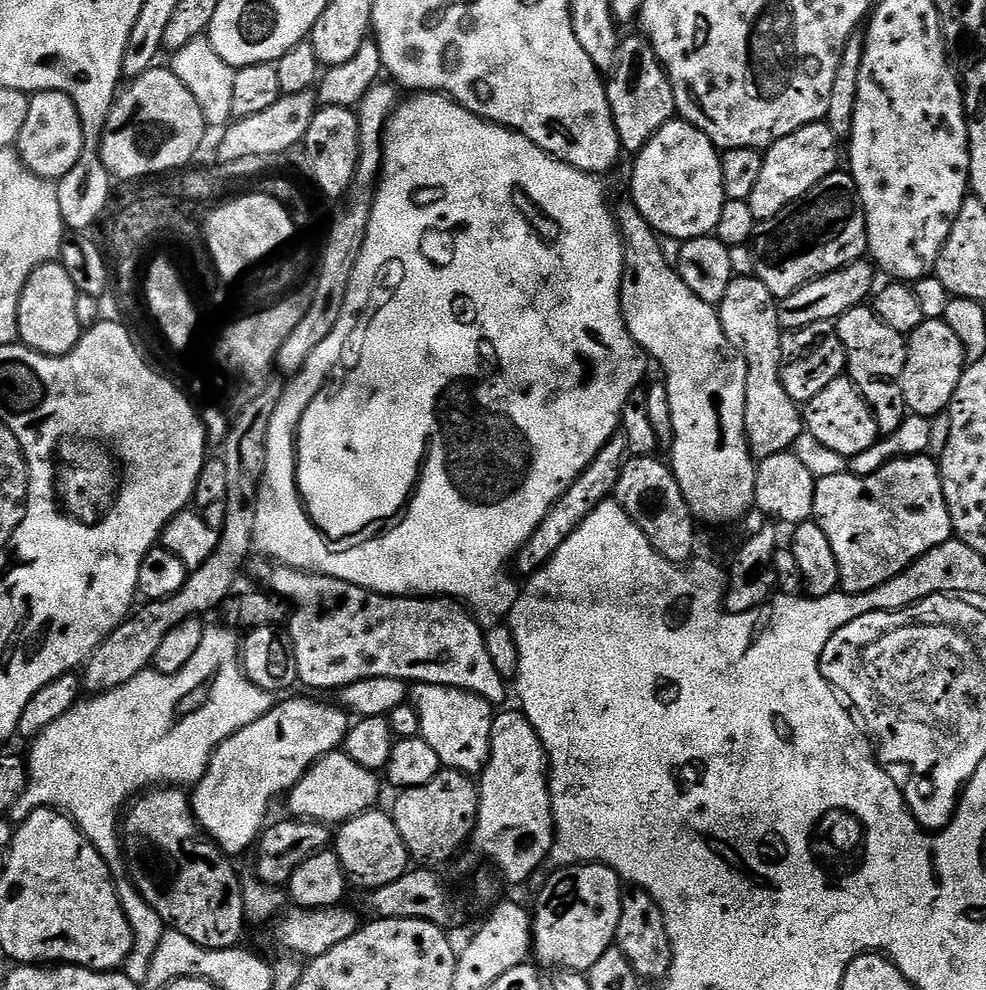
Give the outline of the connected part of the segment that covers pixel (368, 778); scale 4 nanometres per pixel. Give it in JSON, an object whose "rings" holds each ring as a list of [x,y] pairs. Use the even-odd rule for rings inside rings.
{"rings":[[[337,750],[324,756],[321,760],[317,760],[310,770],[306,770],[306,774],[297,784],[292,787],[291,792],[287,793],[288,808],[293,817],[302,820],[317,820],[329,826],[339,826],[353,820],[355,816],[361,816],[364,812],[371,812],[377,807],[376,799],[380,796],[380,780],[375,771],[366,766],[358,766],[358,762],[354,762],[348,753],[343,750]]]}

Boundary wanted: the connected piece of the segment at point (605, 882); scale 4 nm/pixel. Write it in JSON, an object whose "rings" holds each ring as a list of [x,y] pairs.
{"rings":[[[573,864],[556,870],[536,900],[536,912],[534,908],[531,913],[535,959],[541,965],[560,964],[556,966],[566,966],[569,972],[587,973],[613,947],[621,891],[620,877],[605,864]]]}

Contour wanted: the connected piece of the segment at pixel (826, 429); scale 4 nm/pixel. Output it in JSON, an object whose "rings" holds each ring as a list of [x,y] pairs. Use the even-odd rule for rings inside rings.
{"rings":[[[847,375],[830,382],[830,386],[822,390],[822,394],[807,401],[803,405],[802,415],[807,433],[844,457],[860,456],[863,452],[870,451],[875,444],[877,447],[880,431],[874,422],[874,414],[857,390],[855,382]]]}

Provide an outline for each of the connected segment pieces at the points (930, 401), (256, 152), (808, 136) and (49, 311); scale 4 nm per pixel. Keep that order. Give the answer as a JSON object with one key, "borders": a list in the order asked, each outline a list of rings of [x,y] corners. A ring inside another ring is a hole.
{"borders":[[[[925,320],[907,337],[908,353],[906,354],[906,366],[902,374],[902,394],[906,398],[906,406],[909,413],[914,416],[927,416],[936,418],[936,415],[947,413],[948,405],[952,403],[954,394],[958,390],[958,382],[964,377],[966,357],[962,342],[958,342],[958,334],[950,330],[947,322],[942,320]]],[[[315,91],[302,94],[281,96],[274,106],[259,114],[250,114],[250,118],[233,119],[223,129],[224,137],[220,140],[216,152],[219,163],[238,162],[239,160],[259,160],[261,158],[275,158],[291,148],[299,149],[306,138],[306,130],[310,130],[310,122],[314,122],[314,114],[318,110],[318,96]]],[[[826,122],[807,124],[794,134],[782,138],[778,143],[764,152],[762,174],[754,186],[754,194],[747,200],[750,210],[754,210],[757,222],[774,218],[790,202],[802,198],[822,178],[837,171],[839,160],[842,160],[841,141],[836,139],[834,130]],[[840,148],[840,152],[839,152]]],[[[59,262],[43,264],[30,274],[18,302],[19,343],[47,356],[65,356],[80,340],[82,326],[78,322],[80,301],[64,265]]]]}

